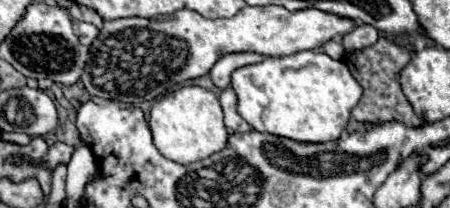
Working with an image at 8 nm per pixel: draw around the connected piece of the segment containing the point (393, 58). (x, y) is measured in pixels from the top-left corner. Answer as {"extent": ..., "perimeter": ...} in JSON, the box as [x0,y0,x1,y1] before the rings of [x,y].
{"extent":[345,37,421,127],"perimeter":[[[379,37],[379,41],[367,49],[349,53],[345,57],[345,61],[349,61],[349,69],[353,69],[353,77],[357,77],[357,81],[363,87],[363,97],[359,99],[357,107],[353,109],[353,117],[357,121],[363,123],[381,123],[381,121],[405,121],[405,117],[401,113],[397,113],[397,109],[409,109],[411,111],[411,125],[419,127],[421,119],[413,113],[407,97],[401,91],[399,85],[399,71],[409,63],[411,53],[405,47],[397,47],[395,43],[387,41],[385,37]]]}

